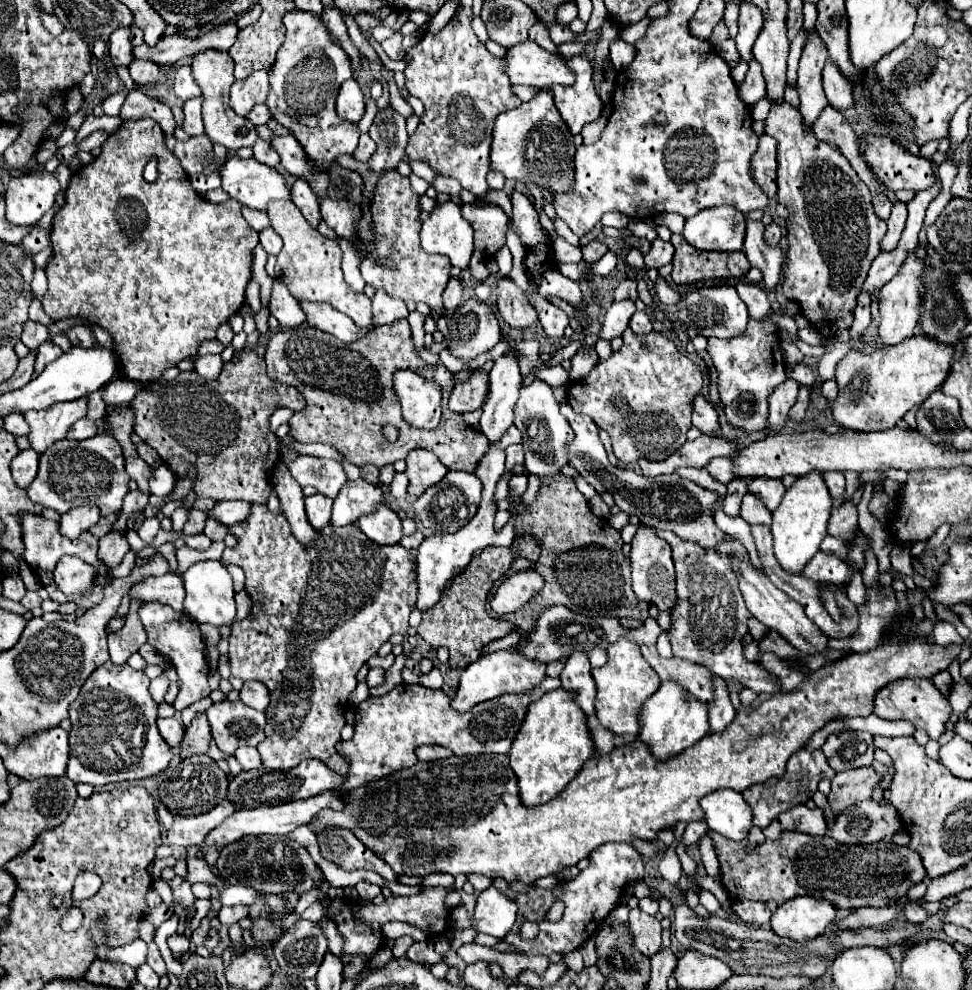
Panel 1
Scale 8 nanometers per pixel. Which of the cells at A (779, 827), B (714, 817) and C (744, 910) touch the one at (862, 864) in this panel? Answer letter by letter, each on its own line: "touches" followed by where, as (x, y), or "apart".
A: touches (796, 831)
B: touches (727, 838)
C: touches (749, 899)

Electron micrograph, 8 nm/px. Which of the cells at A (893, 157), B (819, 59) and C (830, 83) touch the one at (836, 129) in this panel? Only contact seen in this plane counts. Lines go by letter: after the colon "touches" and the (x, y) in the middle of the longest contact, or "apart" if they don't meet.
A: touches (867, 165)
B: touches (819, 115)
C: touches (833, 107)

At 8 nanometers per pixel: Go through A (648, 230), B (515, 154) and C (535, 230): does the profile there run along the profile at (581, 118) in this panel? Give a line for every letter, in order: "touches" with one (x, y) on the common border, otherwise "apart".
A: apart
B: touches (559, 113)
C: apart

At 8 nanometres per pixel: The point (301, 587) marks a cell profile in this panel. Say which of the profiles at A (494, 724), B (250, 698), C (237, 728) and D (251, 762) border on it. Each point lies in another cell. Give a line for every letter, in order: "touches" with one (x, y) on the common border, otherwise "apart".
A: touches (344, 757)
B: touches (267, 690)
C: touches (264, 729)
D: touches (259, 755)

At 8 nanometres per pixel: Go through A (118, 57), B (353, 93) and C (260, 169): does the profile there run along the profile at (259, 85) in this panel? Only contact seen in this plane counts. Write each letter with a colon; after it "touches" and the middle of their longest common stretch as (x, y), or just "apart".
A: apart
B: apart
C: apart

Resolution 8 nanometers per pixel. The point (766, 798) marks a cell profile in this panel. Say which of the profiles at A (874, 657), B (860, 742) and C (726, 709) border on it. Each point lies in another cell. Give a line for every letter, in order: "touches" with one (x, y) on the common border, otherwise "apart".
A: touches (774, 778)
B: touches (827, 760)
C: apart

